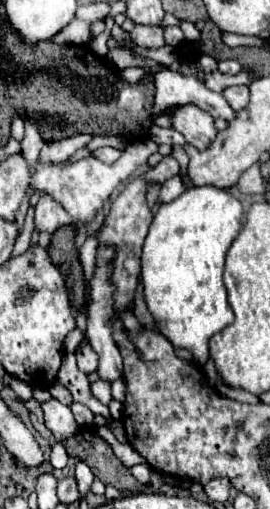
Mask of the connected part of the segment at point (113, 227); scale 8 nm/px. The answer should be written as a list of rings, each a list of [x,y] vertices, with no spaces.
[[[165,156],[155,168],[149,168],[145,174],[133,178],[129,182],[129,186],[113,200],[111,204],[111,210],[103,222],[103,228],[99,232],[99,242],[107,242],[107,244],[115,244],[117,246],[117,258],[115,258],[115,282],[117,282],[117,308],[119,312],[125,312],[129,308],[129,302],[133,300],[133,294],[135,294],[135,288],[137,288],[137,278],[139,278],[139,272],[141,272],[141,264],[139,264],[139,258],[141,258],[141,248],[143,248],[143,242],[147,238],[147,232],[149,232],[149,226],[151,226],[151,210],[147,206],[147,200],[145,200],[145,194],[147,194],[147,188],[153,186],[153,184],[165,184],[169,178],[177,176],[179,174],[179,162],[173,160],[171,156]]]

